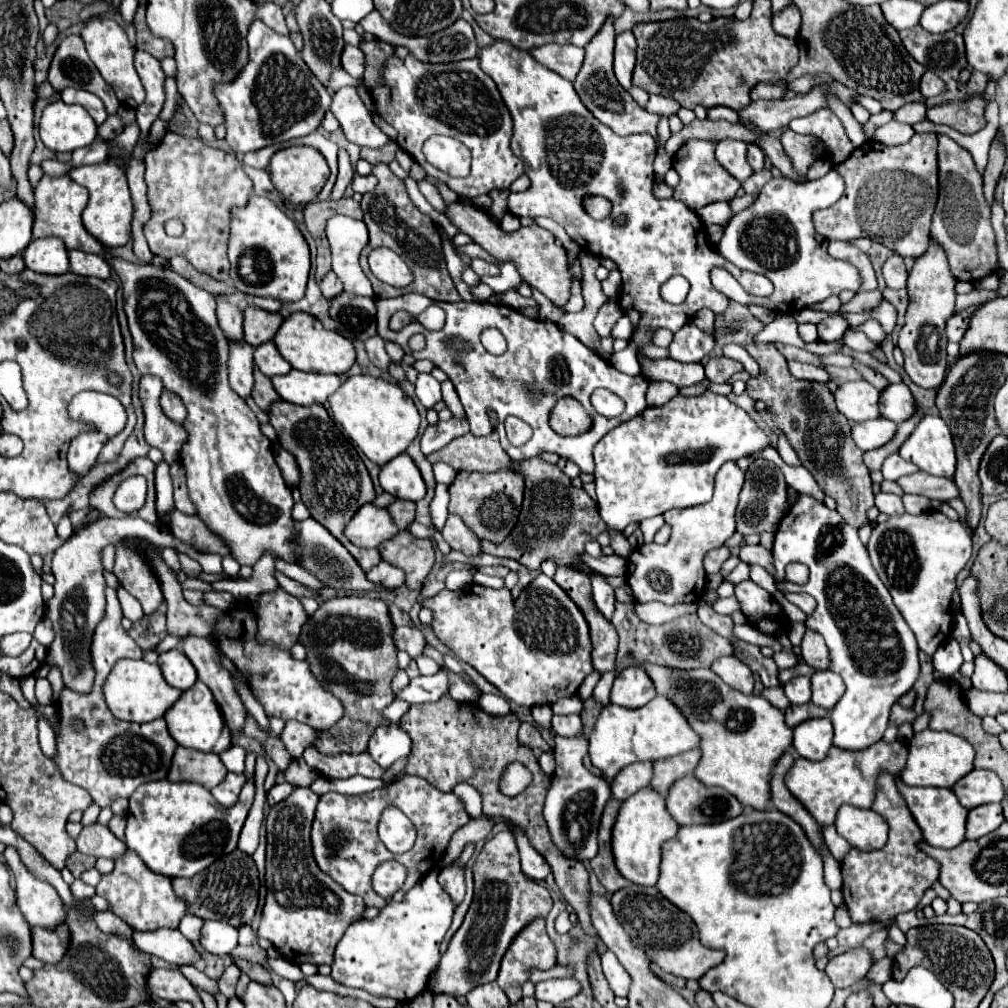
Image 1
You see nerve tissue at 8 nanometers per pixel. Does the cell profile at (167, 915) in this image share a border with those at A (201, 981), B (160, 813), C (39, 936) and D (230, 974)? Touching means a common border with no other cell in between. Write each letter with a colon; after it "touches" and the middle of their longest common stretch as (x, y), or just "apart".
A: apart
B: touches (146, 864)
C: apart
D: apart

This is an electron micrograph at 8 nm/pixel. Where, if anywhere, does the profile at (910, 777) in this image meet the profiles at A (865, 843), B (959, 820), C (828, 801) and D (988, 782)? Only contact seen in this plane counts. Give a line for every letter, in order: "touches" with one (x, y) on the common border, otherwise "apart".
A: apart
B: touches (928, 786)
C: touches (906, 759)
D: touches (962, 776)

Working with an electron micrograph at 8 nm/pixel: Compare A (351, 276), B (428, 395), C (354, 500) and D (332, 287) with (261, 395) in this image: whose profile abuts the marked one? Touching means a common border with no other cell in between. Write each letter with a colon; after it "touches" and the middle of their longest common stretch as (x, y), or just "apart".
A: apart
B: apart
C: touches (273, 405)
D: apart

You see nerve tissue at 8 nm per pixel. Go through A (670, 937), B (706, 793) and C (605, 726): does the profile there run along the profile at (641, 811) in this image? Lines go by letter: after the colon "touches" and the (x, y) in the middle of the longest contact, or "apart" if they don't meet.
A: touches (642, 884)
B: touches (669, 812)
C: apart

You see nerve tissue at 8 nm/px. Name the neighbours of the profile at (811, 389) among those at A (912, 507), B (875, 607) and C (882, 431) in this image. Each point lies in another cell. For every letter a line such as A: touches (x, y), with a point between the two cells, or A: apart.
A: apart
B: touches (845, 521)
C: touches (853, 439)

